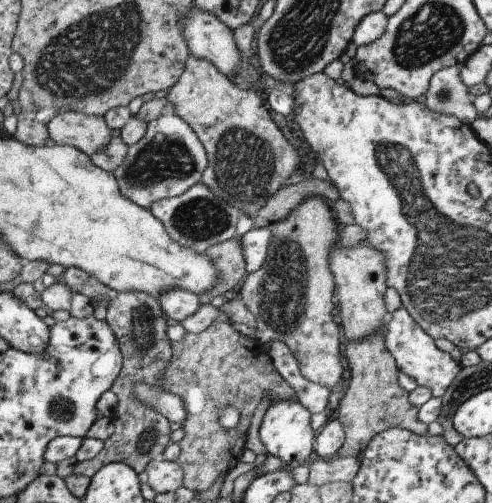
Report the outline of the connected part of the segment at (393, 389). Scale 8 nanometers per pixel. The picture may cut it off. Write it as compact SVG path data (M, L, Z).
M385 328L377 329L369 339L357 339L357 343L345 345L349 363L349 384L335 411L335 419L344 429L344 440L335 459L355 457L361 459L362 449L370 439L389 427L401 428L417 435L426 433L426 425L417 419L417 407L409 403L409 391L400 388L397 381L397 367L383 341Z

